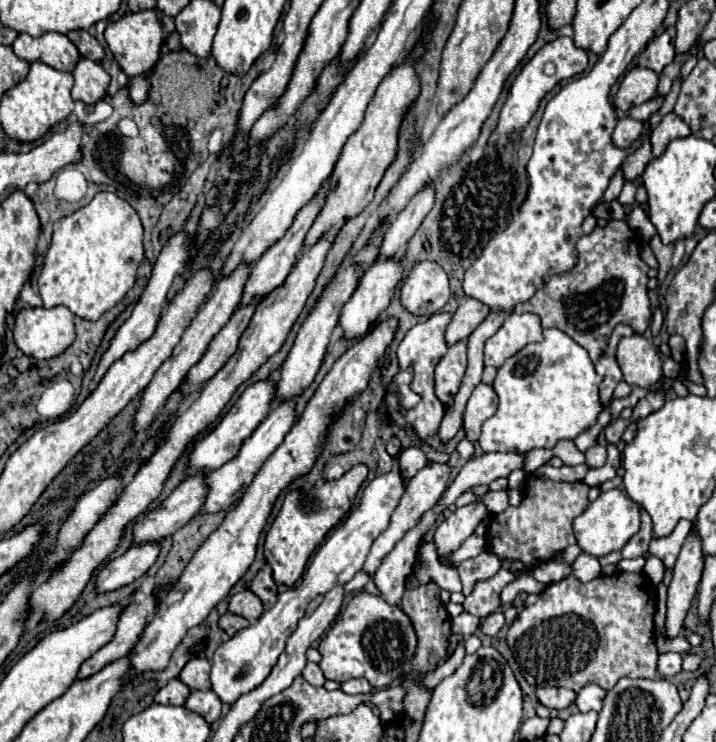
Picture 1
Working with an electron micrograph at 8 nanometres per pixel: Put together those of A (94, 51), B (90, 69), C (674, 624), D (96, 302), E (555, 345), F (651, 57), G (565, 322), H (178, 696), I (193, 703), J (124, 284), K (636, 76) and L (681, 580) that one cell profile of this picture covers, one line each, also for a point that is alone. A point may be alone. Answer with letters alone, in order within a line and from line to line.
A
B
C L
D J
E
F
G
H
I
K

